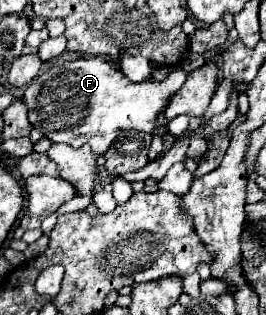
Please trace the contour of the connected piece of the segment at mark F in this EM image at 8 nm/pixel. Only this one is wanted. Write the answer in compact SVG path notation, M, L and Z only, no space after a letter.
M104 57L76 59L54 65L34 77L24 93L24 103L30 107L28 119L32 127L42 131L52 143L68 143L74 149L90 145L92 153L102 157L120 131L136 129L152 133L158 115L182 87L184 79L186 71L182 67L174 67L164 81L148 77L142 83L134 83Z

